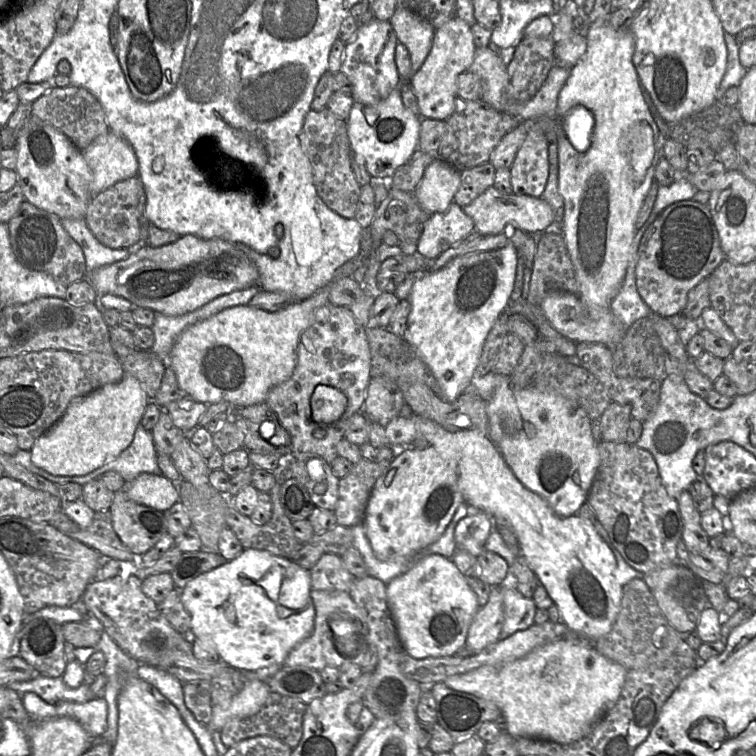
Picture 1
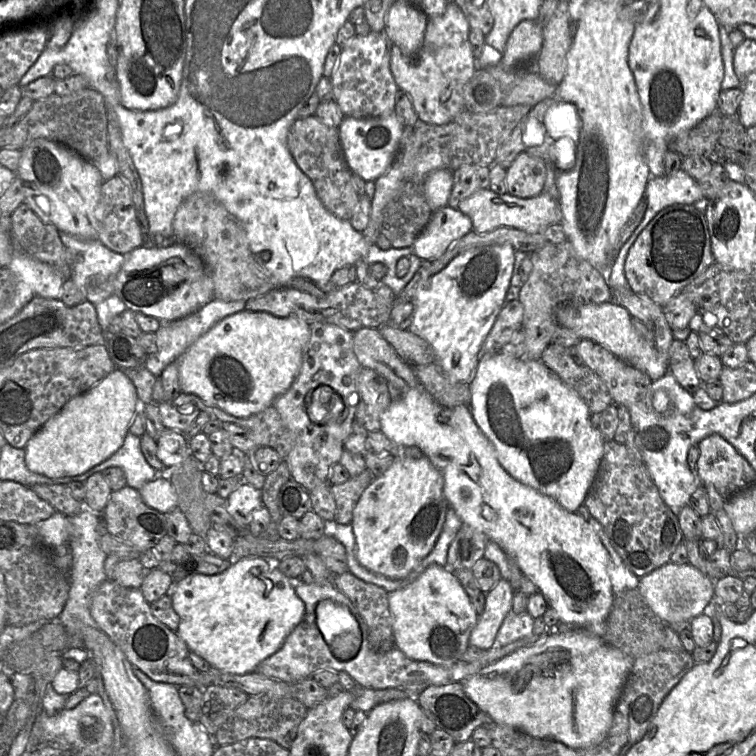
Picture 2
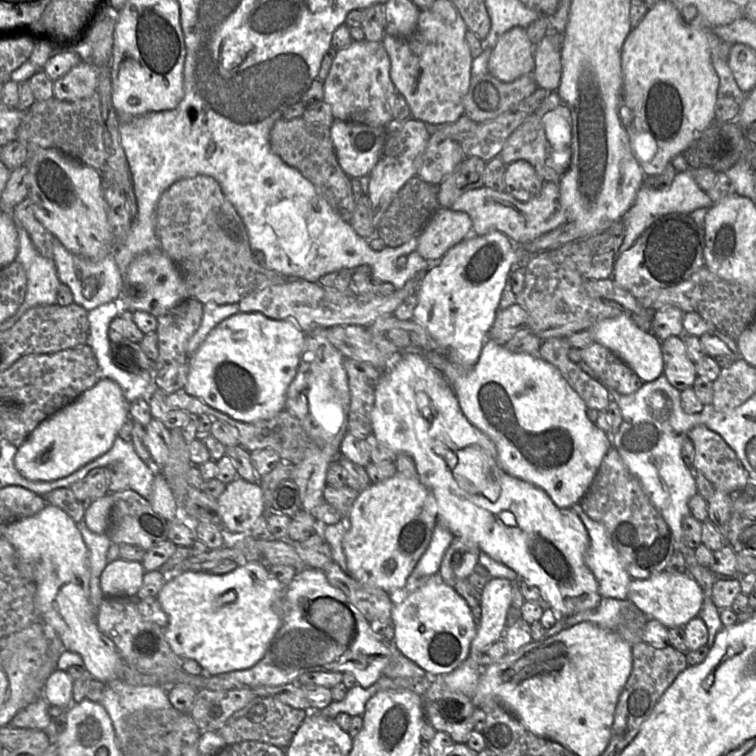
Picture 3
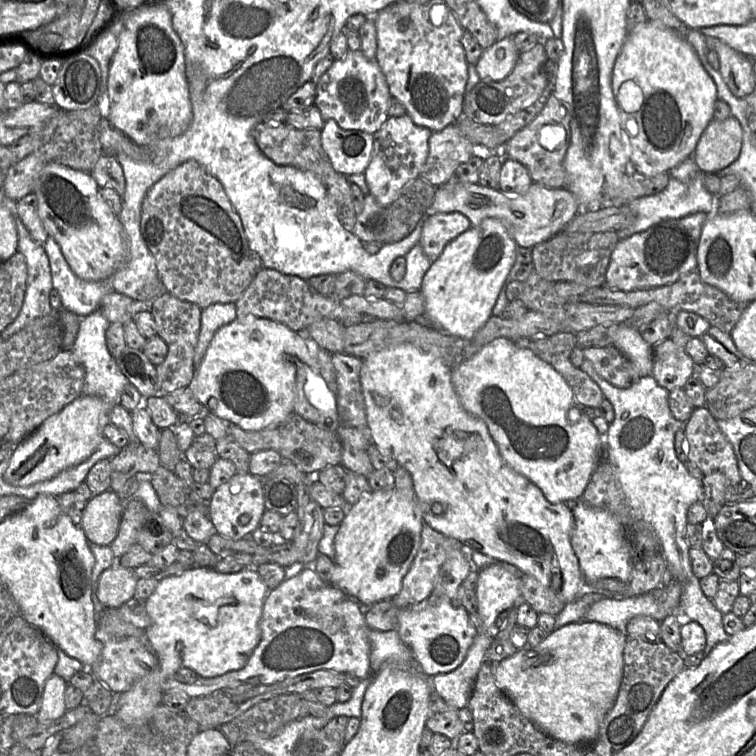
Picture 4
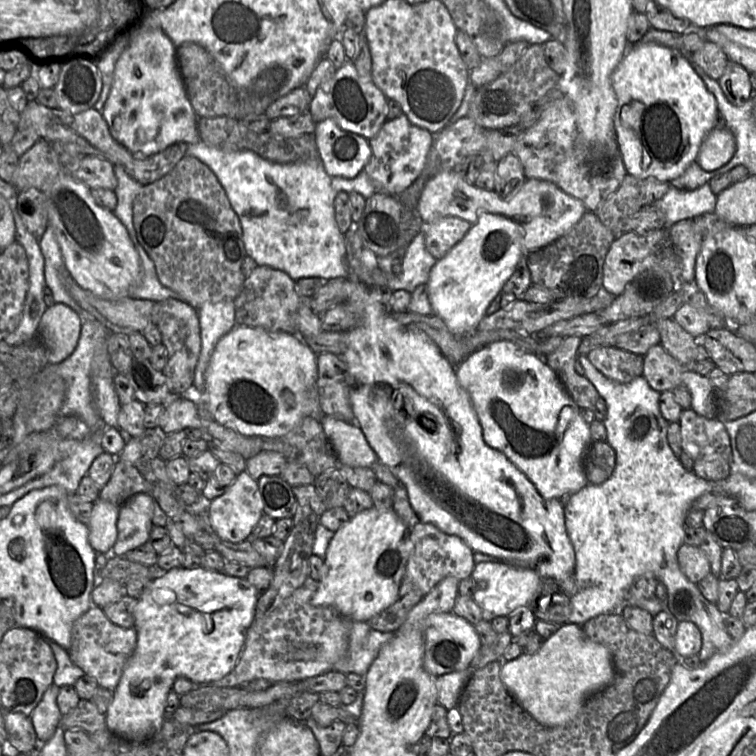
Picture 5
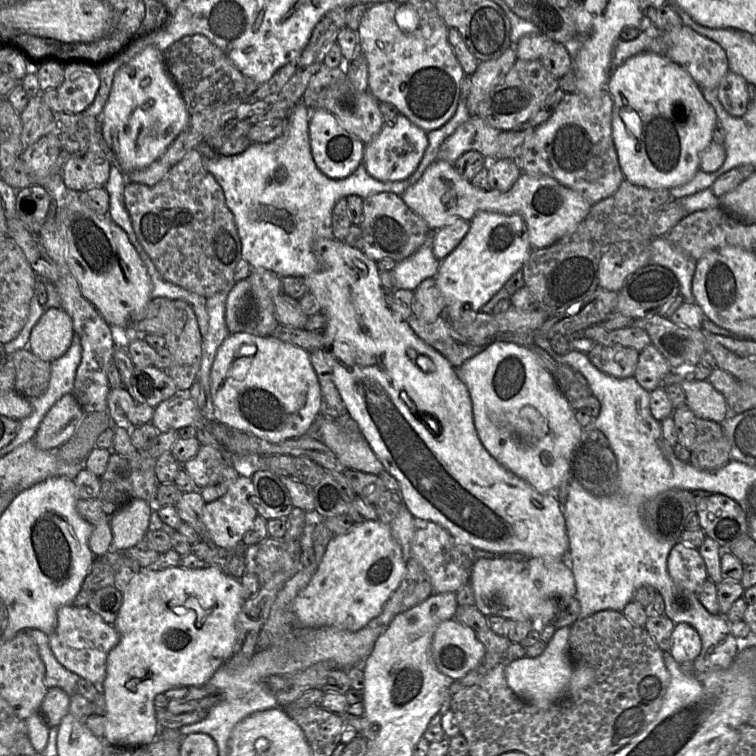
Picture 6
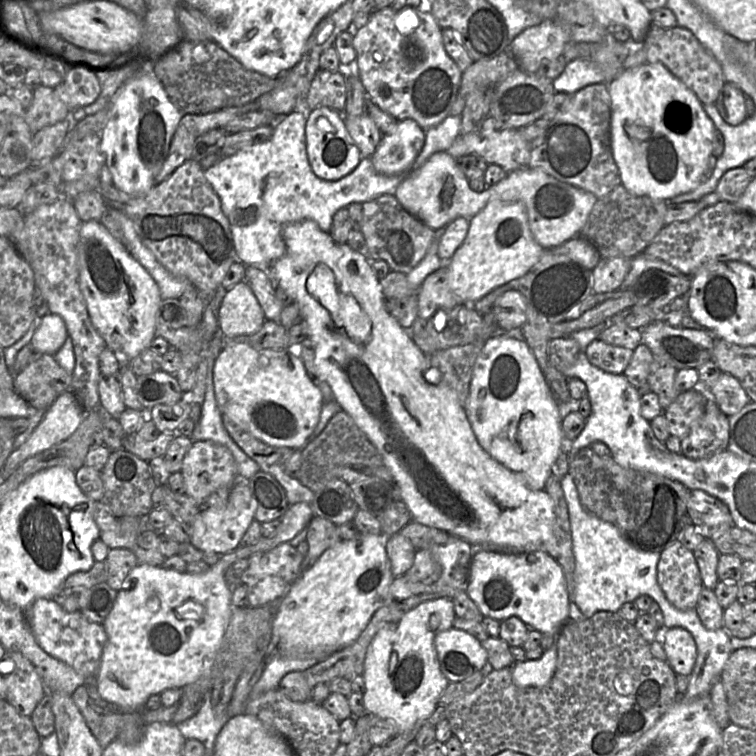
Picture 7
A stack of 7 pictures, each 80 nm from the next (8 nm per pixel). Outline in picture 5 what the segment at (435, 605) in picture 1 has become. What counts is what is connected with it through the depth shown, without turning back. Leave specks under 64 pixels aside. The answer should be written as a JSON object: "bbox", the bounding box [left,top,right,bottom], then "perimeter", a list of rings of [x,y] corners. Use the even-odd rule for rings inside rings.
{"bbox":[423,612,481,677],"perimeter":[[[453,612],[430,614],[425,620],[423,665],[435,677],[468,668],[481,646],[473,625]]]}

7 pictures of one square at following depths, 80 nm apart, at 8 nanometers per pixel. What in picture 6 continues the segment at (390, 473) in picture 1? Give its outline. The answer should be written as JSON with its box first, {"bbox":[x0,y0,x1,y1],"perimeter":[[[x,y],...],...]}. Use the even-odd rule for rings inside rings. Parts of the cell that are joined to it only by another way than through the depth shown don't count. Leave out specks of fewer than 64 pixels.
{"bbox":[294,519,407,632],"perimeter":[[[378,519],[356,523],[349,532],[334,535],[309,583],[294,601],[298,622],[305,627],[335,627],[350,632],[362,629],[380,614],[401,583],[407,561],[400,544],[392,535],[390,525]]]}

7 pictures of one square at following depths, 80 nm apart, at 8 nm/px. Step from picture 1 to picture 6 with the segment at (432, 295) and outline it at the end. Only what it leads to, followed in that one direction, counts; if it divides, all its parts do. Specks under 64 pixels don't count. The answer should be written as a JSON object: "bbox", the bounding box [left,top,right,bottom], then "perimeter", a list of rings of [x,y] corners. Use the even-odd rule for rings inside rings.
{"bbox":[435,211,532,311],"perimeter":[[[481,211],[469,223],[468,233],[441,261],[435,278],[447,305],[460,304],[463,308],[480,311],[509,278],[522,269],[532,247],[526,223],[518,214]]]}

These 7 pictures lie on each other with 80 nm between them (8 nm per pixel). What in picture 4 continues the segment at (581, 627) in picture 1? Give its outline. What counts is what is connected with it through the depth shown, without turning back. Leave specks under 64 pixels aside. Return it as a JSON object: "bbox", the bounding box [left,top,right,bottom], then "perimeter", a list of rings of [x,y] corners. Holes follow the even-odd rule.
{"bbox":[360,344,596,604],"perimeter":[[[400,344],[392,348],[375,352],[365,359],[362,359],[360,380],[371,438],[383,455],[393,457],[398,462],[399,466],[404,467],[411,474],[416,500],[420,506],[424,524],[428,524],[436,531],[448,537],[457,539],[465,546],[471,547],[474,551],[478,551],[499,561],[514,565],[524,575],[535,578],[541,584],[554,591],[565,604],[570,603],[586,593],[596,592],[584,584],[578,559],[571,546],[571,536],[574,528],[572,510],[570,510],[565,503],[550,503],[535,484],[514,472],[503,461],[484,422],[469,414],[461,406],[452,383],[451,368],[439,357],[418,348],[415,345]]]}

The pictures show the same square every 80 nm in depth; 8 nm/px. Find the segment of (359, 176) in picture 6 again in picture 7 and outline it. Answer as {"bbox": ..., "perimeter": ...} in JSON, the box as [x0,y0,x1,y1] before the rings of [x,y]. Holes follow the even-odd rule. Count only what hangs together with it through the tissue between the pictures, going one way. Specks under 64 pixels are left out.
{"bbox":[204,110,408,269],"perimeter":[[[293,110],[273,126],[271,137],[240,149],[204,171],[205,178],[218,195],[223,213],[229,220],[237,260],[246,266],[268,269],[286,252],[282,236],[285,225],[304,219],[313,220],[324,232],[329,232],[335,212],[350,203],[373,200],[383,194],[395,195],[399,184],[406,179],[408,171],[397,175],[378,173],[370,158],[362,158],[349,174],[336,181],[323,180],[315,175],[308,160],[305,141],[305,114]]]}

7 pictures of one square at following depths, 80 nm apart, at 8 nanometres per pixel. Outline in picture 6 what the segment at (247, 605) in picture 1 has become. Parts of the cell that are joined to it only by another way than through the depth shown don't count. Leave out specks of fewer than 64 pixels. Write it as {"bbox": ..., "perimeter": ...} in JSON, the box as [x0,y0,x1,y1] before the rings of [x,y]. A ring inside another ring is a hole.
{"bbox":[100,564,245,747],"perimeter":[[[153,564],[149,568],[142,568],[139,575],[131,580],[128,588],[122,593],[123,602],[114,623],[114,627],[119,633],[119,642],[109,654],[106,677],[100,686],[106,701],[106,727],[103,741],[113,745],[135,747],[151,743],[159,732],[159,723],[154,706],[154,698],[157,694],[164,693],[168,689],[178,686],[205,685],[215,672],[232,656],[237,639],[236,620],[245,600],[242,597],[240,580],[225,574],[214,566],[207,566],[202,569],[185,569],[181,566],[158,569],[157,564]]]}

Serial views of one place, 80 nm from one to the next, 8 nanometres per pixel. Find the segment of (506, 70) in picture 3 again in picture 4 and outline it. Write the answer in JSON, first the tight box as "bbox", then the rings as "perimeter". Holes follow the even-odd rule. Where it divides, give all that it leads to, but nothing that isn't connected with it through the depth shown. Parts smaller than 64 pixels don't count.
{"bbox":[475,36,519,81],"perimeter":[[[509,36],[483,50],[475,65],[480,80],[502,81],[514,69],[519,58],[514,36]]]}

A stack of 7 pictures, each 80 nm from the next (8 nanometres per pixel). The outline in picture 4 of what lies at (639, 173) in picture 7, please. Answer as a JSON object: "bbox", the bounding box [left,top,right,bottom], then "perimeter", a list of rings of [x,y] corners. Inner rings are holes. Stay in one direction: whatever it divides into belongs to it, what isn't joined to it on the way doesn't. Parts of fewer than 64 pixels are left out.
{"bbox":[611,19,718,176],"perimeter":[[[648,19],[638,24],[627,34],[613,68],[611,83],[618,104],[621,129],[631,146],[632,171],[644,176],[655,176],[669,172],[684,159],[692,157],[703,132],[714,119],[714,106],[718,95],[714,80],[682,33],[659,21]],[[630,119],[635,120],[638,125],[635,136],[631,135],[627,127]]]}

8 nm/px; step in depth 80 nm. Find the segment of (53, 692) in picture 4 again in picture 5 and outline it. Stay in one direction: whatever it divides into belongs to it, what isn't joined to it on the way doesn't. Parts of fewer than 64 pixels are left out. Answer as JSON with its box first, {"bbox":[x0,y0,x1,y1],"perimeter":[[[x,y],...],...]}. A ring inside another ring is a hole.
{"bbox":[29,684,62,743],"perimeter":[[[51,684],[29,716],[40,743],[46,743],[53,736],[62,718],[57,705],[59,689],[59,686]]]}

